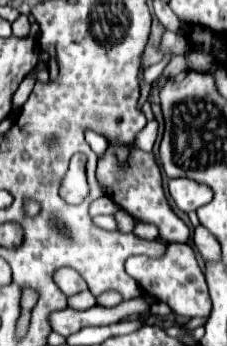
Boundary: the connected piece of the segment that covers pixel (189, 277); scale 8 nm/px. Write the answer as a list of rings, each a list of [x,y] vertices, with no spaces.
[[[171,243],[167,245],[165,254],[161,258],[147,258],[147,256],[131,256],[125,262],[125,270],[143,294],[165,302],[175,314],[187,318],[207,318],[211,312],[211,300],[207,294],[207,284],[203,278],[203,270],[195,260],[195,252],[188,243]]]

